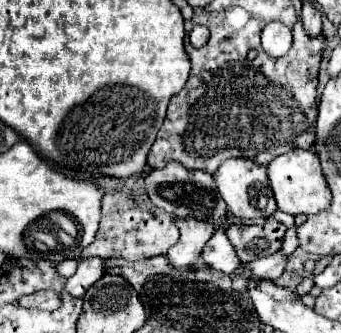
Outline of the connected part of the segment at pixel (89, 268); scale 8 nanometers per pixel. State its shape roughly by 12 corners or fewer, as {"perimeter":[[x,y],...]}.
{"perimeter":[[101,257],[79,261],[79,269],[67,279],[65,293],[75,297],[105,275]]}

